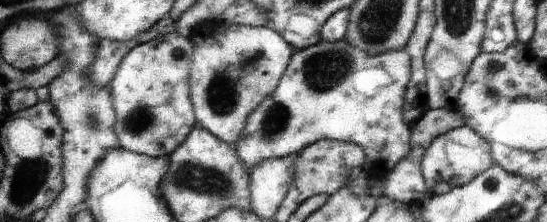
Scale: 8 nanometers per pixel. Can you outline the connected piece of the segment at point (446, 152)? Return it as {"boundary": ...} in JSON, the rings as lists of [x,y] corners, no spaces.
{"boundary":[[[465,126],[465,128],[450,130],[435,139],[427,147],[420,167],[431,194],[434,193],[433,189],[439,182],[447,182],[451,187],[467,185],[473,178],[491,169],[493,164],[495,162],[490,151],[490,144],[470,126]]]}

